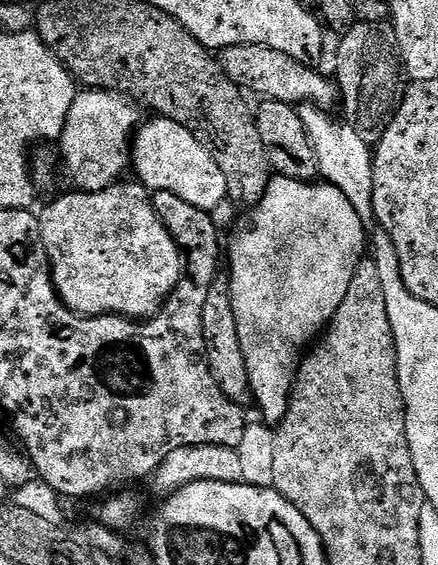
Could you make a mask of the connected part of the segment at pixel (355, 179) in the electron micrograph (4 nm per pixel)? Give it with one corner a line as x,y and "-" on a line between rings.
301,103
298,107
300,116
302,117
302,125
306,125
306,133
312,142
312,148
316,154
316,160
320,166
320,175
323,182
333,183
338,189
342,189
342,193
346,193
346,198
350,200
350,205
354,205
354,209
358,212
358,217
362,217
362,221
368,225
374,219
374,205
372,204
372,190
374,189
374,169
372,168
373,148
368,147
369,140
363,135
359,135
354,128
349,127
347,122
339,121
335,123
331,119
327,110
321,109
312,103

